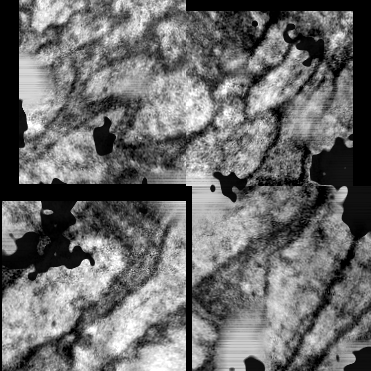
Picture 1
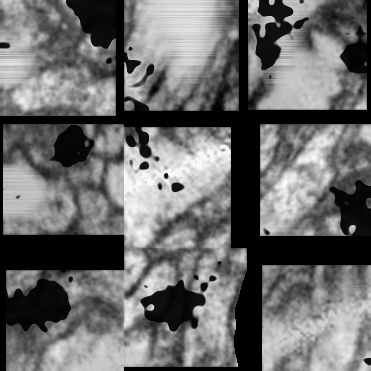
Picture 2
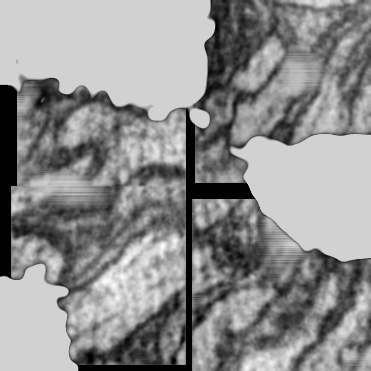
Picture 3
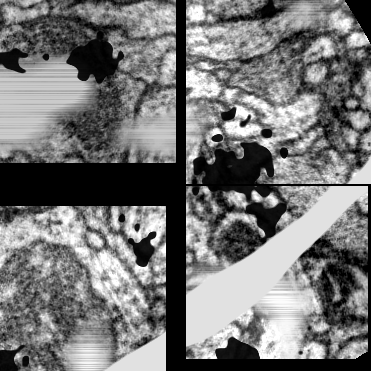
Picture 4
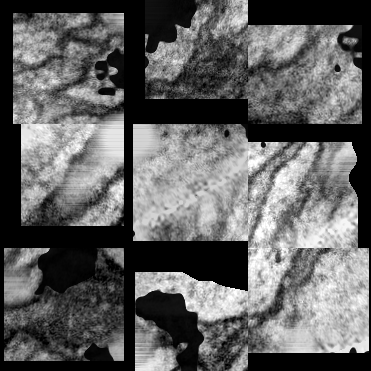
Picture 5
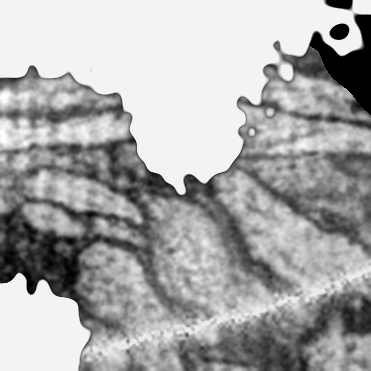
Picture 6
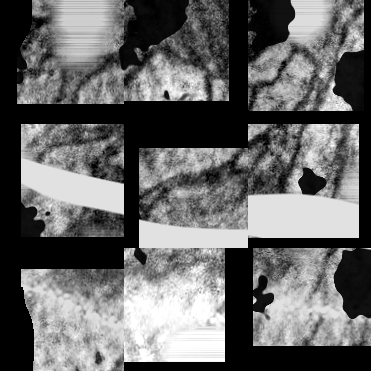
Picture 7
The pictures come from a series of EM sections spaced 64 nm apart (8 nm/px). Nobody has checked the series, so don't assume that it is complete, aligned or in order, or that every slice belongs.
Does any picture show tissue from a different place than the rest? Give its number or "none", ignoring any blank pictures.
4

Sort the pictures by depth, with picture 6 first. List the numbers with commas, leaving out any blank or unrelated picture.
6, 7, 3, 5, 1, 2

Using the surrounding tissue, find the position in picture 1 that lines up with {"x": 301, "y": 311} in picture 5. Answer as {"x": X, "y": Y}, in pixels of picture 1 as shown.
{"x": 95, "y": 334}

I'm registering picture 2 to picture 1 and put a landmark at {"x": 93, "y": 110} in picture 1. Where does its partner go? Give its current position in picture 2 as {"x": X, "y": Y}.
{"x": 305, "y": 135}

